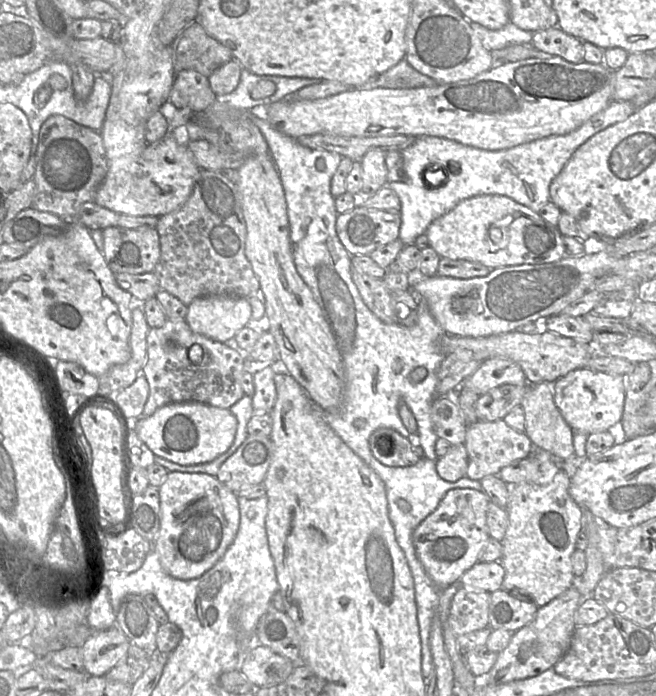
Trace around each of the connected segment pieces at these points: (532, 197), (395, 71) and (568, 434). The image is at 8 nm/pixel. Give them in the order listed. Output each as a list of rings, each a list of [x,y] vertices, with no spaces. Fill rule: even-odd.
[[[612,101],[570,133],[497,151],[479,149],[441,137],[416,137],[411,146],[401,151],[404,159],[403,180],[386,183],[398,195],[401,203],[399,239],[405,245],[413,244],[416,237],[425,233],[435,219],[452,210],[462,200],[480,195],[508,196],[538,213],[550,201],[551,182],[573,153],[593,135],[626,120],[636,111],[637,107],[632,101]],[[438,169],[446,173],[446,179],[442,183],[438,183],[440,179],[433,172]]]
[[[404,58],[388,71],[370,81],[370,86],[403,89],[438,85],[437,82],[414,69]]]
[[[552,383],[528,385],[520,405],[525,413],[524,433],[534,447],[542,448],[560,459],[575,455],[573,430],[554,403]]]

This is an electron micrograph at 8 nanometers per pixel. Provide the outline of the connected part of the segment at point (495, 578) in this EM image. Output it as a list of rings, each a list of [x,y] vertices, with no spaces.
[[[500,561],[476,562],[458,580],[459,586],[475,591],[495,592],[501,589],[505,569]]]

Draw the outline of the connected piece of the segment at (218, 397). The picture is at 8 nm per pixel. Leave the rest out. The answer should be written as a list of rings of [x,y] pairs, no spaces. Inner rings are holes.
[[[167,318],[162,327],[150,328],[147,334],[147,356],[141,375],[148,381],[149,396],[141,417],[149,417],[158,408],[177,402],[199,402],[229,409],[244,396],[241,386],[244,361],[242,351],[193,332],[186,321],[172,321]],[[193,344],[199,344],[203,349],[203,357],[199,364],[193,363],[189,358],[189,349]]]

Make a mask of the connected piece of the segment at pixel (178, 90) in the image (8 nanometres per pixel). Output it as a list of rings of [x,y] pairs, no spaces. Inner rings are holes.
[[[182,70],[175,76],[168,99],[177,108],[189,108],[194,113],[200,113],[212,105],[216,98],[206,76],[195,70]]]

